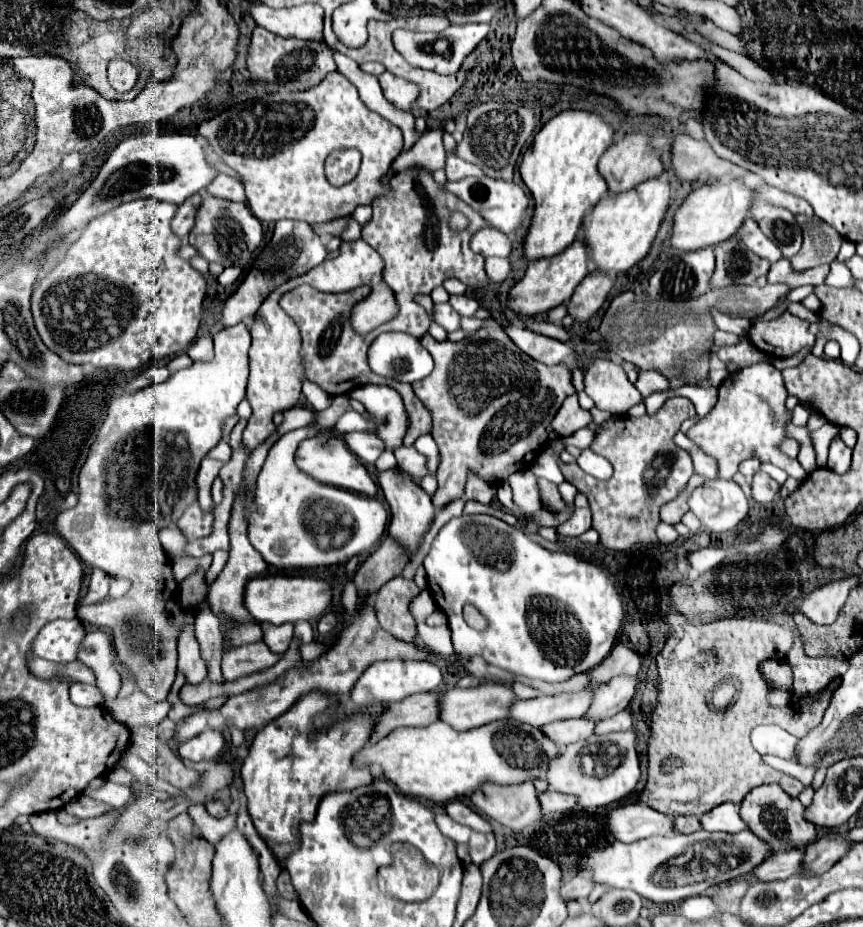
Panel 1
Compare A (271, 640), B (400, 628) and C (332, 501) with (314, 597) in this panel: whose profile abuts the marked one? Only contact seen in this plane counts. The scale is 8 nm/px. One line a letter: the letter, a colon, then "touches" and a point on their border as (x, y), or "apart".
A: touches (277, 624)
B: apart
C: touches (292, 571)

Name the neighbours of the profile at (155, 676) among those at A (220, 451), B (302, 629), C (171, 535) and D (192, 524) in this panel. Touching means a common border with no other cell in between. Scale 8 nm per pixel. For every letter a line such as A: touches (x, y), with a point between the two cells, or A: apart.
A: touches (213, 447)
B: apart
C: touches (160, 540)
D: touches (184, 510)

